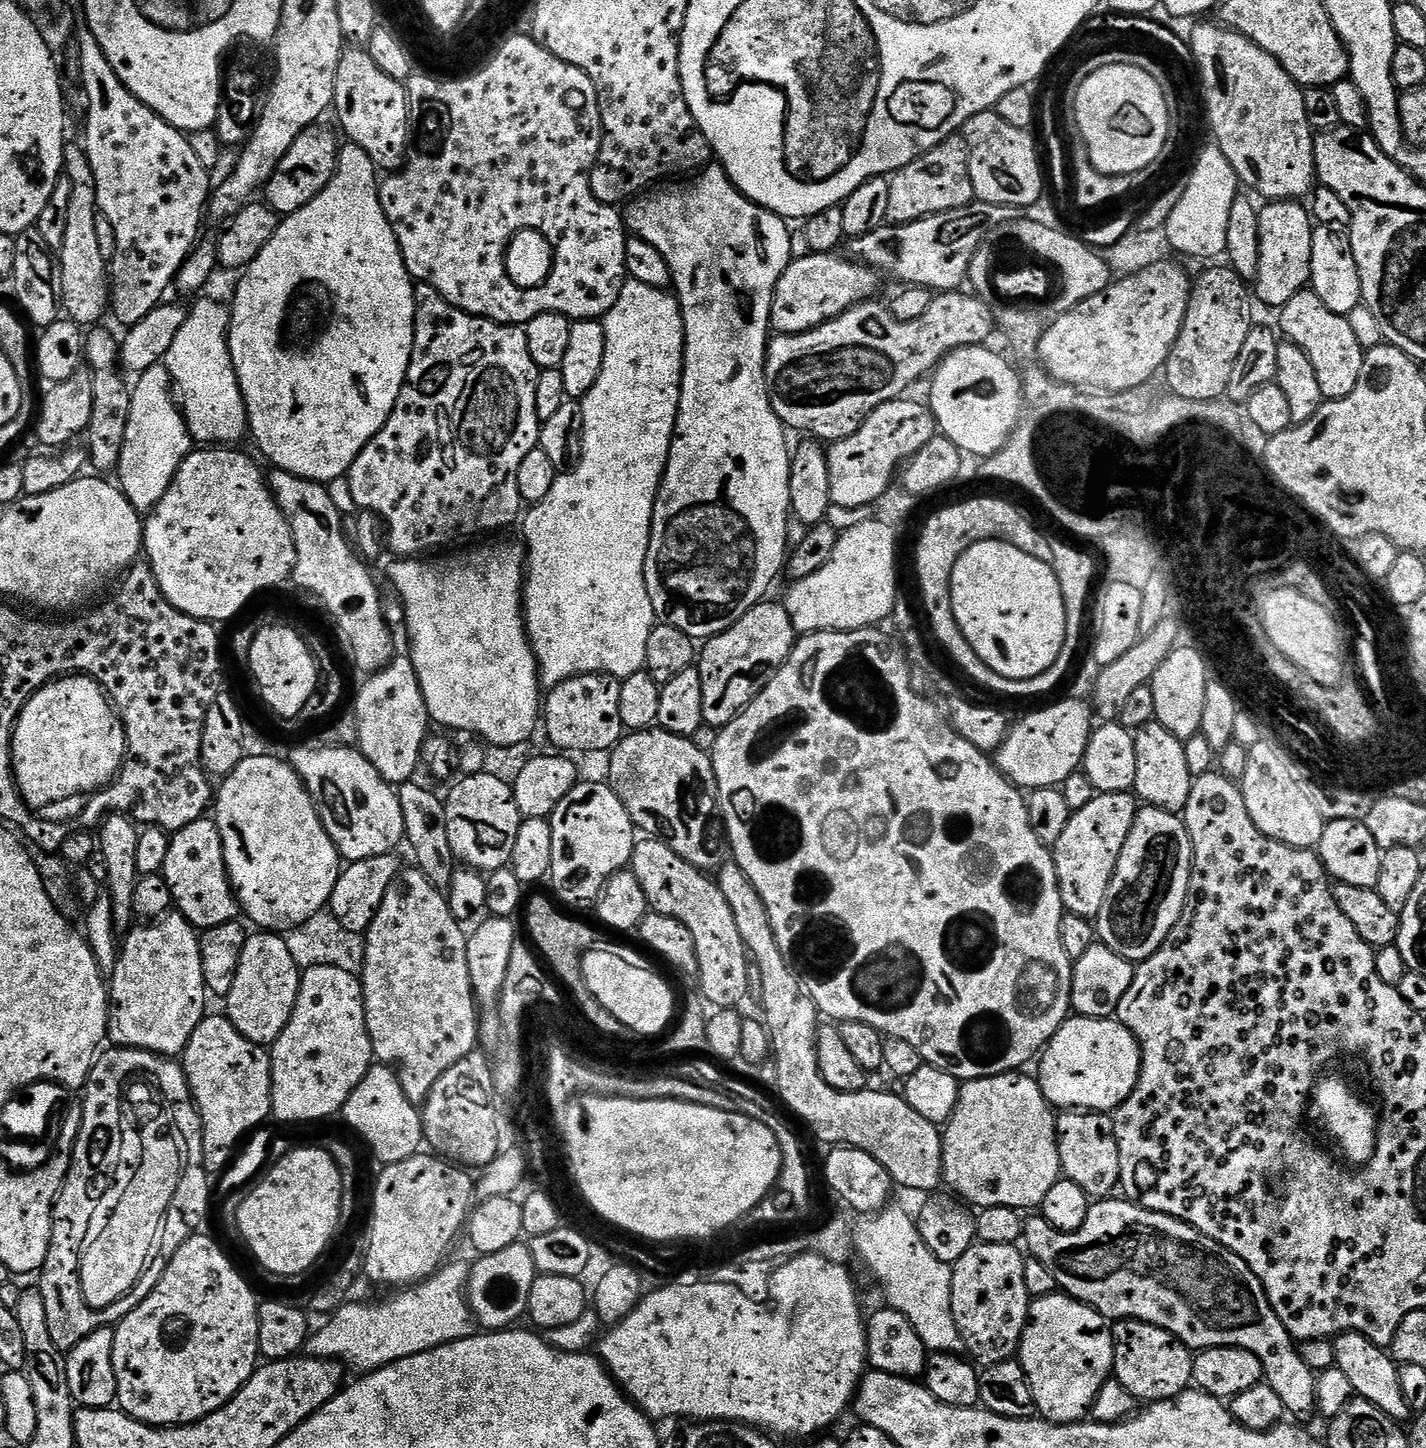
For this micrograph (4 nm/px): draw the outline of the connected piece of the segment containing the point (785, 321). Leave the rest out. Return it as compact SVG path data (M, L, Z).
M813 252L786 266L772 303L772 328L781 336L802 334L817 328L850 310L855 304L871 301L880 288L881 277L875 268L859 263L847 255Z

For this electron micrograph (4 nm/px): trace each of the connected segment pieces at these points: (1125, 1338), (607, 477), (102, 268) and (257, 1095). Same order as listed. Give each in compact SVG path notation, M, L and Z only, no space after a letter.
M1122 1320L1112 1328L1112 1341L1114 1342L1114 1362L1112 1363L1114 1379L1130 1395L1135 1396L1137 1401L1169 1400L1178 1394L1189 1391L1190 1385L1193 1383L1192 1361L1194 1352L1193 1349L1186 1347L1174 1334L1141 1320Z
M625 279L611 310L602 317L606 334L606 354L602 358L602 374L598 382L590 386L585 394L580 409L584 419L584 441L580 451L580 462L570 472L559 473L550 486L550 494L542 502L527 509L524 520L523 547L526 549L526 579L524 581L524 627L528 630L528 641L532 643L532 652L536 655L536 667L540 669L540 682L545 689L557 688L575 676L582 674L606 674L623 678L635 672L645 671L646 641L650 639L650 630L656 627L658 617L650 602L646 590L644 567L646 554L650 546L652 533L652 515L656 505L656 496L660 492L660 483L664 481L664 471L668 465L668 455L672 438L676 434L676 419L680 405L680 383L684 373L684 319L680 313L680 301L671 291L654 286L642 286L642 282Z
M65 143L63 164L65 179L71 184L65 241L62 242L57 255L62 274L63 311L67 319L74 321L81 328L90 328L101 321L99 319L104 312L107 313L110 306L108 262L102 258L98 234L95 233L95 223L99 216L97 187L94 185L93 170L81 143Z
M208 1014L194 1034L190 1034L190 1042L182 1053L182 1067L204 1131L204 1169L209 1174L223 1173L245 1137L257 1131L263 1125L260 1123L272 1116L272 1058L269 1049L238 1034L227 1015Z

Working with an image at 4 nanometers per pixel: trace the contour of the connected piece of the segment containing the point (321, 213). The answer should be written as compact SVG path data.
M348 142L341 147L336 172L328 185L310 202L306 202L302 210L291 212L281 219L274 238L266 242L266 250L262 250L262 254L258 254L258 258L254 258L254 262L243 269L241 276L244 277L236 288L236 297L230 303L228 345L232 365L238 374L238 386L246 402L251 439L256 439L256 444L260 447L261 454L269 460L269 465L290 474L321 482L347 477L358 454L375 438L378 430L386 426L394 410L394 402L398 402L398 394L408 376L416 329L416 284L406 270L398 238L382 210L376 163L372 161L370 154L366 154L366 150L362 150L362 146Z

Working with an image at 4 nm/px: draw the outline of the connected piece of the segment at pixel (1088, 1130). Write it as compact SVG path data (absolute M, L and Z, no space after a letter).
M1064 1110L1056 1118L1056 1141L1063 1179L1078 1182L1089 1198L1108 1198L1120 1182L1120 1155L1111 1115L1103 1112Z

